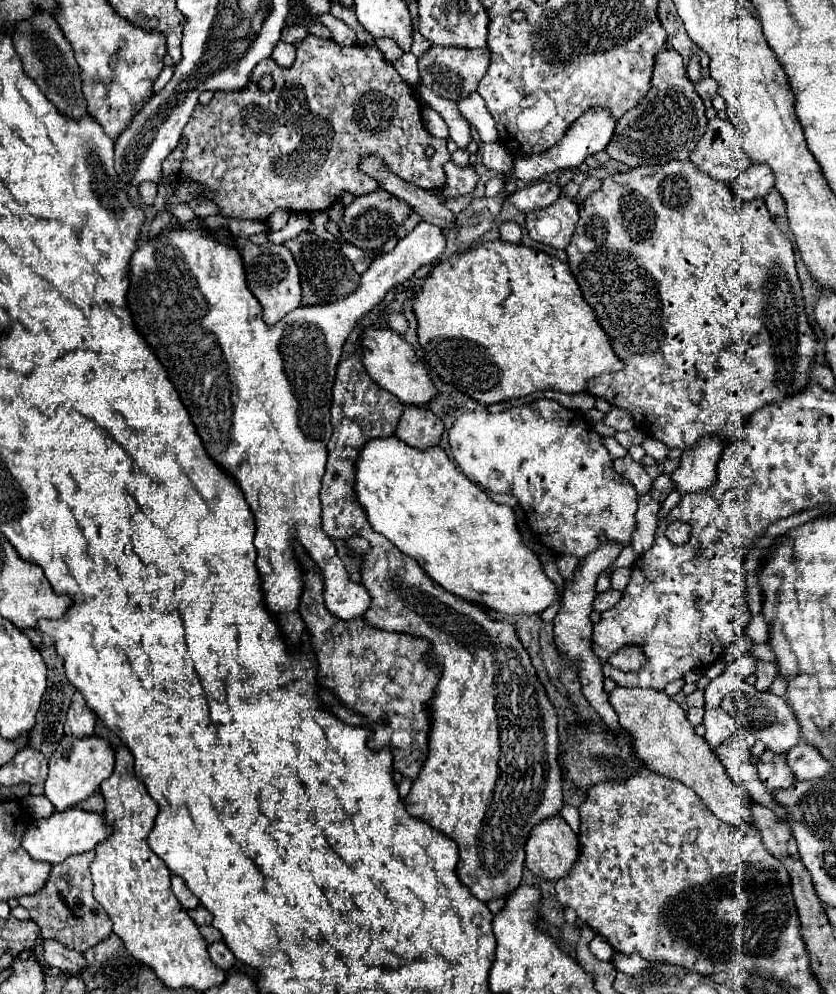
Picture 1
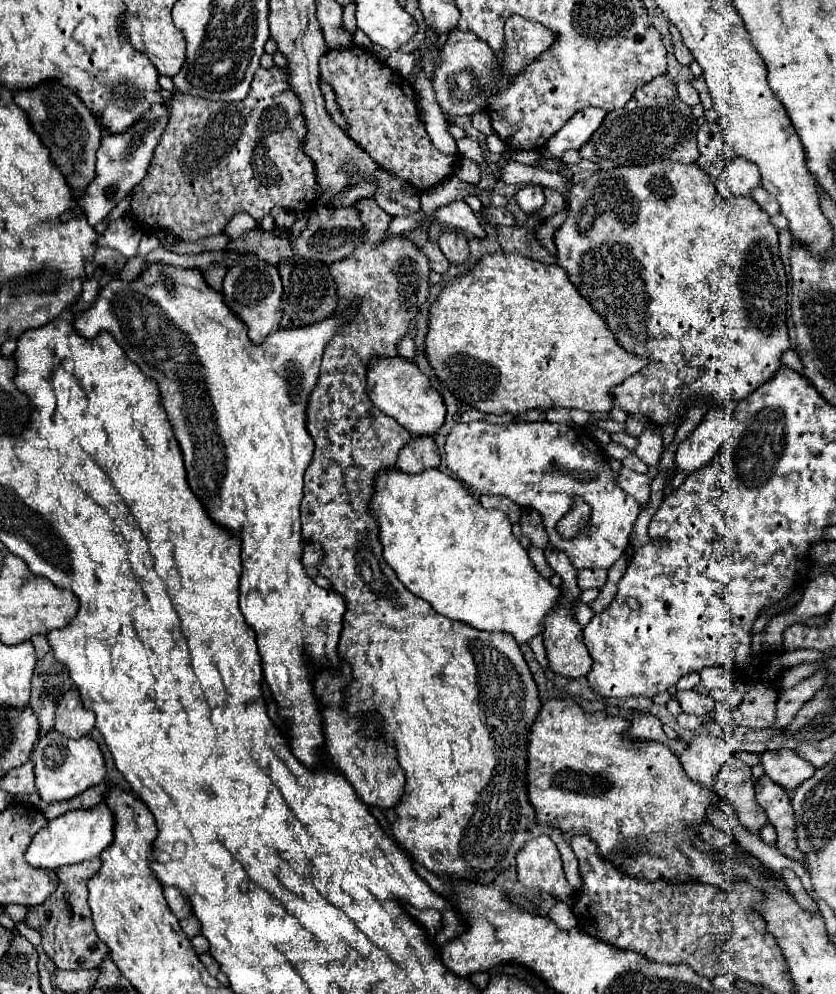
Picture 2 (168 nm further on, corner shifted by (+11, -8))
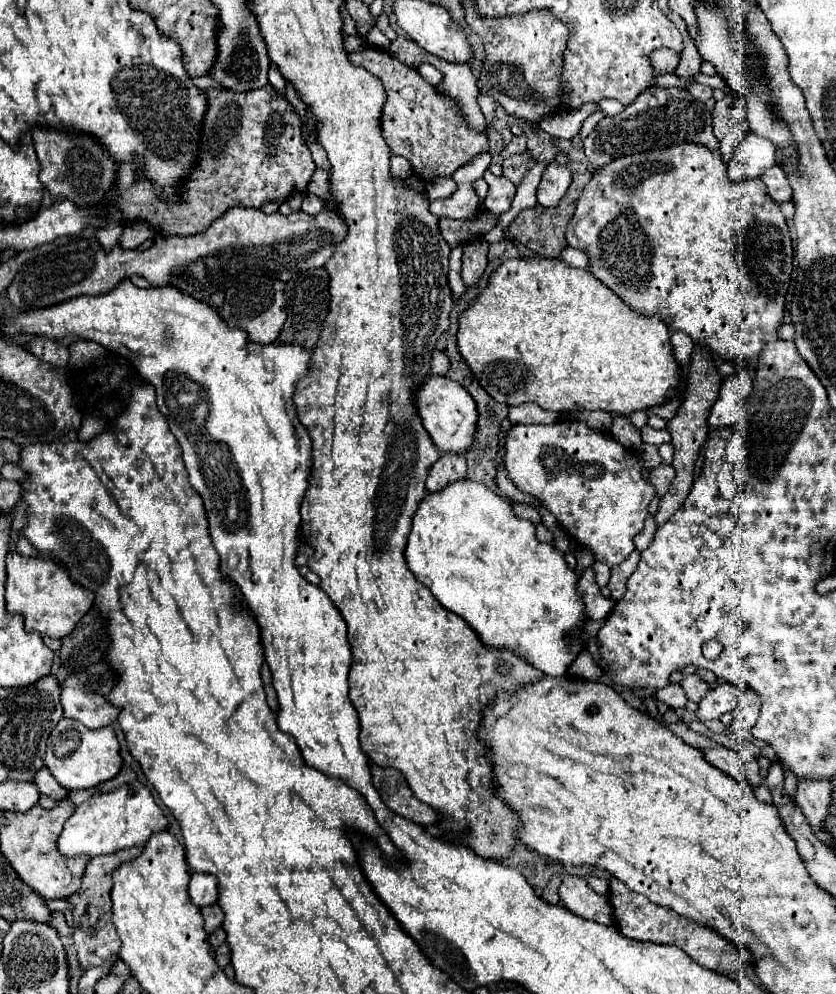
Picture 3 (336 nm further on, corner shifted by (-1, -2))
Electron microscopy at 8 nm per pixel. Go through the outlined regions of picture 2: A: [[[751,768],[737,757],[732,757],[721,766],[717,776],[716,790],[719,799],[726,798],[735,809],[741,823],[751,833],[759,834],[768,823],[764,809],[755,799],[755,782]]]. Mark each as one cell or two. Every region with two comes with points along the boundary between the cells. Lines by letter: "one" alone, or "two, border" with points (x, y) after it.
A: one

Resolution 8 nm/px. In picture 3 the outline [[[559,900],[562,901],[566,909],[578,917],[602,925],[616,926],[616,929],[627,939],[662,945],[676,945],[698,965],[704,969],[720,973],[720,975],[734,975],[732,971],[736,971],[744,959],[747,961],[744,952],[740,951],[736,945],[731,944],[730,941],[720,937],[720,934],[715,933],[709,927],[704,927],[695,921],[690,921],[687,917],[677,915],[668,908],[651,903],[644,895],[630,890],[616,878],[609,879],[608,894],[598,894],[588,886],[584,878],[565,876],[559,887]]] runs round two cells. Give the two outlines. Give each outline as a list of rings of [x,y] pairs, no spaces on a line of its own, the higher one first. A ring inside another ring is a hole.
[[[563,877],[559,887],[559,900],[566,909],[578,917],[602,925],[614,926],[613,907],[607,894],[596,893],[584,878]]]
[[[616,878],[609,879],[607,897],[613,907],[614,926],[627,939],[662,945],[676,945],[704,969],[710,969],[724,976],[734,975],[732,971],[736,971],[744,959],[747,961],[744,952],[740,951],[736,945],[731,944],[730,941],[720,937],[720,934],[715,933],[709,927],[704,927],[695,921],[690,921],[687,917],[677,915],[668,908],[651,903],[644,895],[630,890]]]

